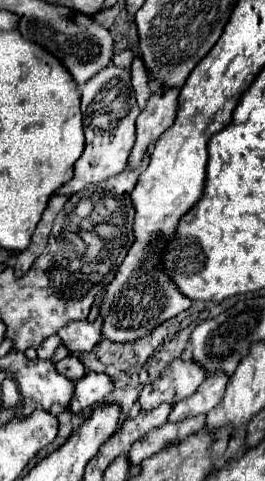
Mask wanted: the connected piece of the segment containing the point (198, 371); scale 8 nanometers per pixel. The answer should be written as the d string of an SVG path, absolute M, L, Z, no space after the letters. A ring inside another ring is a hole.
M177 359L167 367L167 373L163 373L163 377L145 385L139 397L139 405L143 411L155 409L159 403L175 405L177 401L191 397L203 381L203 367L199 367L195 361Z

